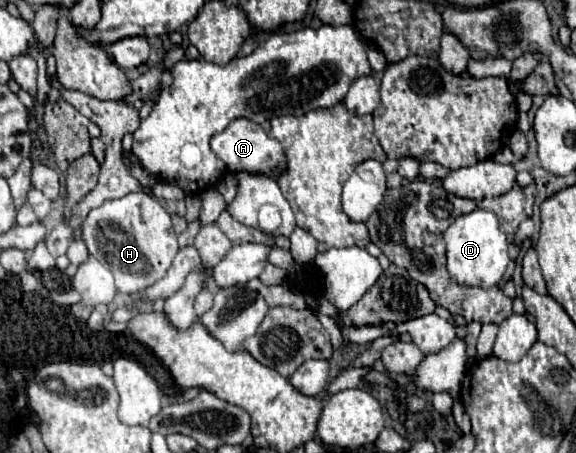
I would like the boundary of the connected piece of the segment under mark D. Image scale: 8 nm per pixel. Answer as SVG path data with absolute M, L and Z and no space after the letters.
M476 209L472 213L460 215L444 233L446 241L446 257L448 257L448 273L462 285L478 285L478 287L492 287L498 285L504 277L508 257L508 239L506 233L500 231L498 217L492 211Z

